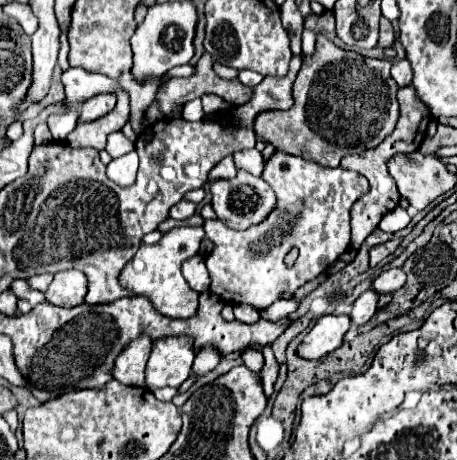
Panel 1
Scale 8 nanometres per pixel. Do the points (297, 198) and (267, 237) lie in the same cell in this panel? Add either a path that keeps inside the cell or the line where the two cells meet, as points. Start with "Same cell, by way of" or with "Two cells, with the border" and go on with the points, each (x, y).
Same cell, by way of (287, 217)

